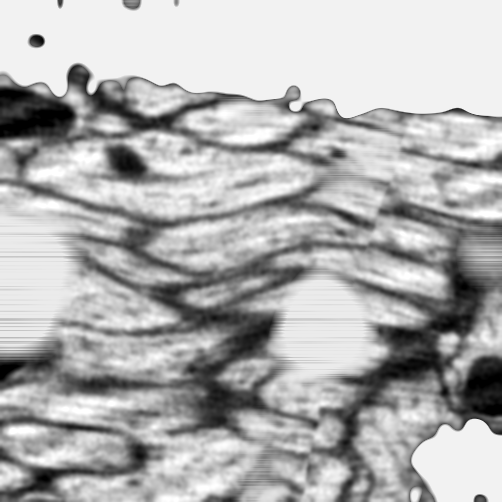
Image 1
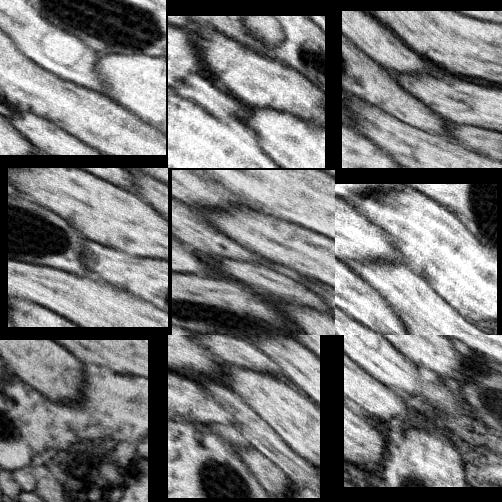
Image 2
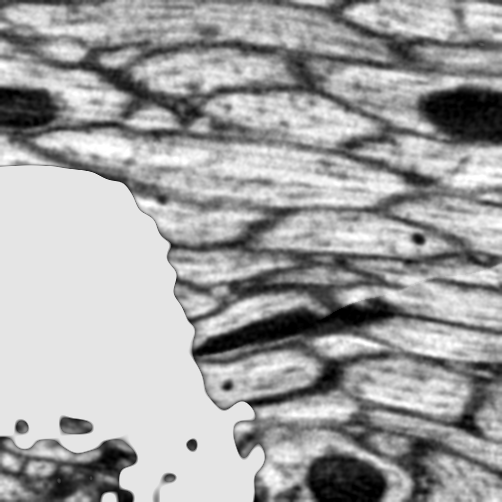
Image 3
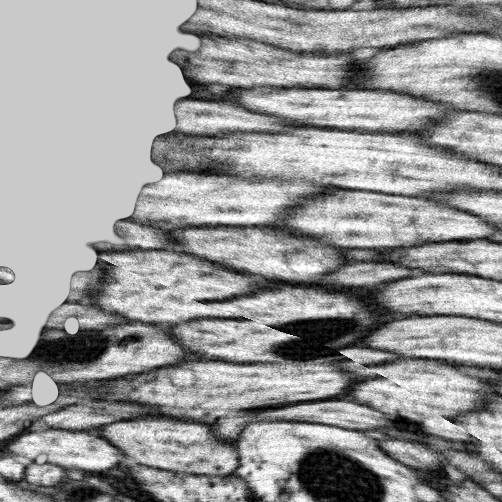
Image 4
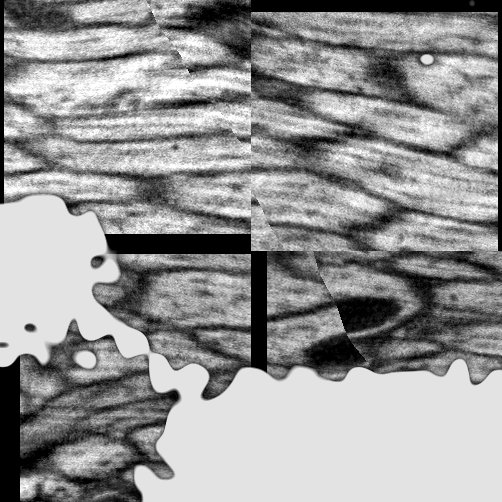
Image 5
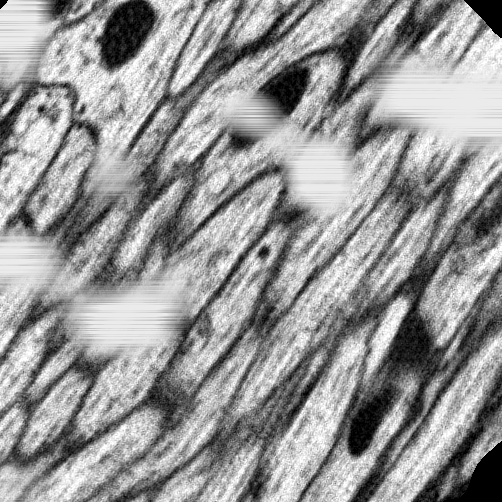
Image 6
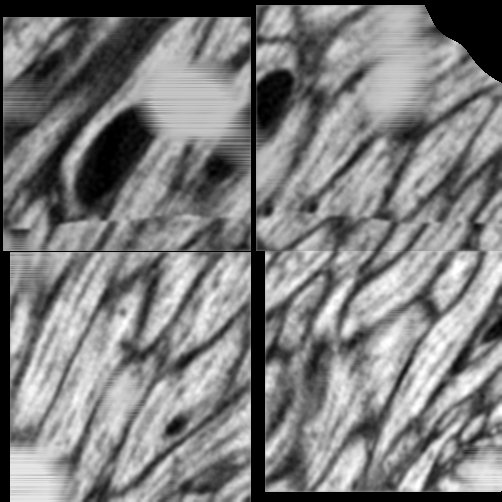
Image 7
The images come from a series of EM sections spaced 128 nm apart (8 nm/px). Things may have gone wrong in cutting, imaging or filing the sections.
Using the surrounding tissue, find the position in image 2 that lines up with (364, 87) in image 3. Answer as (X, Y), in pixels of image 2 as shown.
(441, 156)

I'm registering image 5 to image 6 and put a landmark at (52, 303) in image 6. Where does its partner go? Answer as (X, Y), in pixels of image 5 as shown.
(106, 386)

